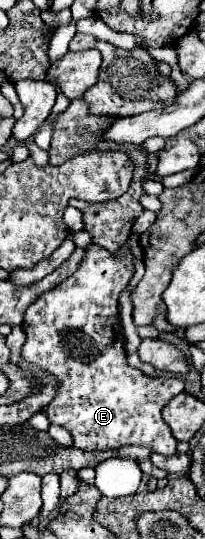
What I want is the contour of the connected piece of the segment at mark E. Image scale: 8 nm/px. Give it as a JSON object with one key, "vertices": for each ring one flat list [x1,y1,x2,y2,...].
{"vertices":[[90,245,80,267,66,281,44,293,36,303,32,303,32,307,28,307,22,323,22,329,26,333,24,359,30,365,46,367,60,381,56,399,42,413,48,415,52,423,62,425,72,433,74,447,84,451,106,451,124,445,142,445,170,457,176,453,176,439,162,419,162,409,170,399,184,391,184,385,176,377,146,377,142,371,126,363,118,295,130,283,132,275,134,265,130,261,128,245,120,249,120,257,112,257,100,245]]}

